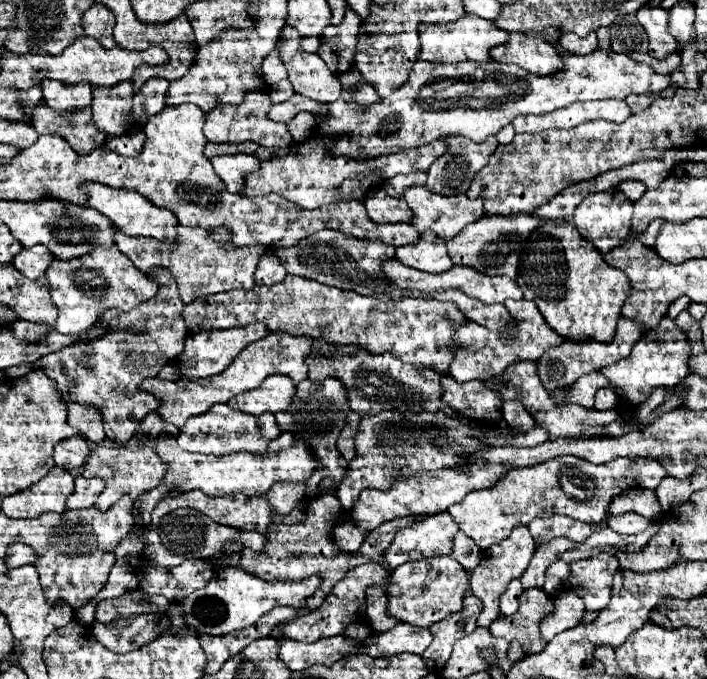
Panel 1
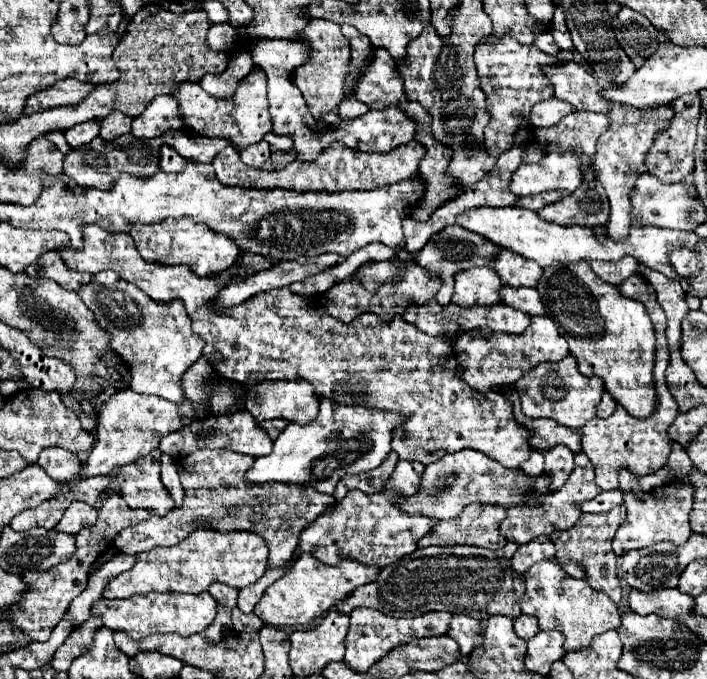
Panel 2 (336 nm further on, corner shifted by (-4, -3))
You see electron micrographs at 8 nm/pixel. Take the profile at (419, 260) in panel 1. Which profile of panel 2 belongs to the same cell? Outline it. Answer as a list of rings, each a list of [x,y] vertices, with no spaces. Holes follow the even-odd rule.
[[[472,267],[456,275],[452,303],[458,307],[474,305],[498,305],[500,297],[500,277],[490,267]]]

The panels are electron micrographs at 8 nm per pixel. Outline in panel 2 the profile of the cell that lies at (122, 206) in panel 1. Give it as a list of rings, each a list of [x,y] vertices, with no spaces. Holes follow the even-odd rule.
[[[190,217],[184,219],[166,219],[160,223],[136,225],[130,231],[138,253],[144,261],[150,263],[164,263],[164,265],[188,265],[196,275],[208,277],[232,267],[236,257],[240,255],[240,247],[228,235],[212,231],[208,225],[198,223]]]

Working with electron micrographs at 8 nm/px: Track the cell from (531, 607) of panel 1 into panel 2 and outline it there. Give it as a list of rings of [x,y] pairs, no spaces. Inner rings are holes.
[[[540,561],[536,563],[526,579],[526,593],[520,601],[520,609],[524,615],[532,615],[538,619],[540,627],[546,629],[558,629],[566,635],[564,649],[576,651],[580,647],[586,647],[594,635],[600,635],[610,629],[620,627],[620,611],[618,605],[602,591],[592,589],[584,579],[570,577],[558,561]]]

